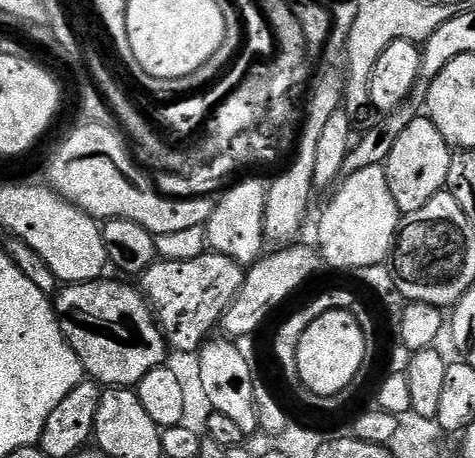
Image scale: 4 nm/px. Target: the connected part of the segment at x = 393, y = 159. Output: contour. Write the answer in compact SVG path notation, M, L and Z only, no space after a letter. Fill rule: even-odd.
M419 115L401 132L385 163L389 189L400 213L421 210L429 198L446 189L452 151L445 138L441 138L441 130L426 115Z

